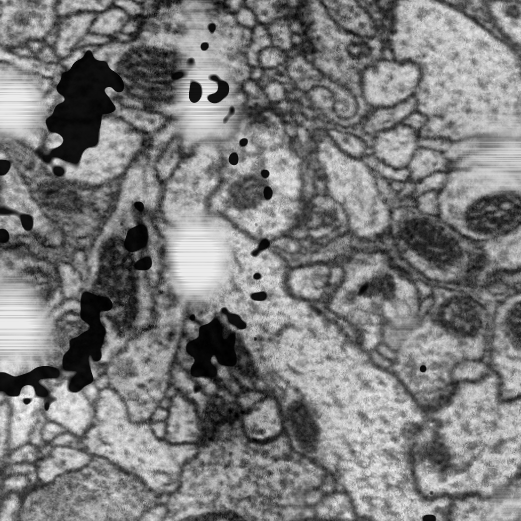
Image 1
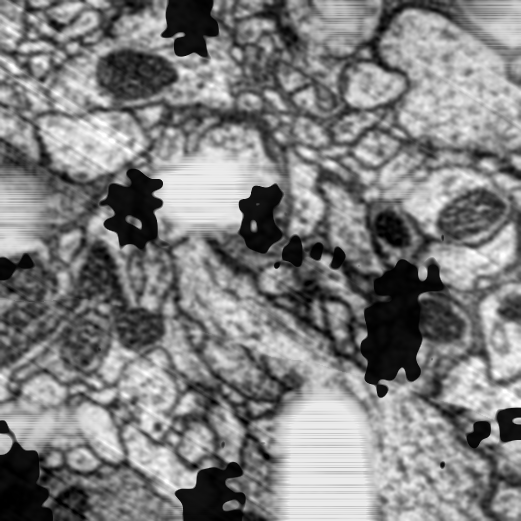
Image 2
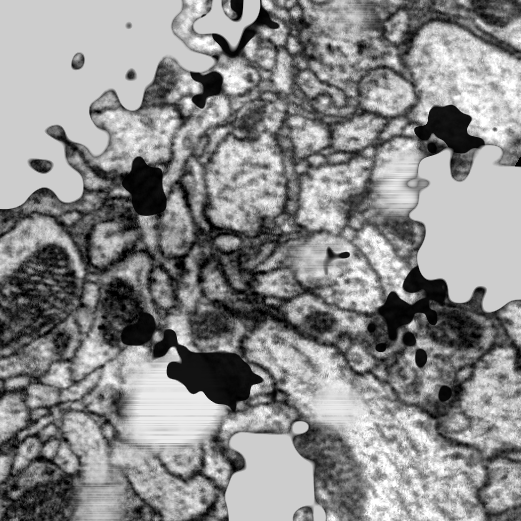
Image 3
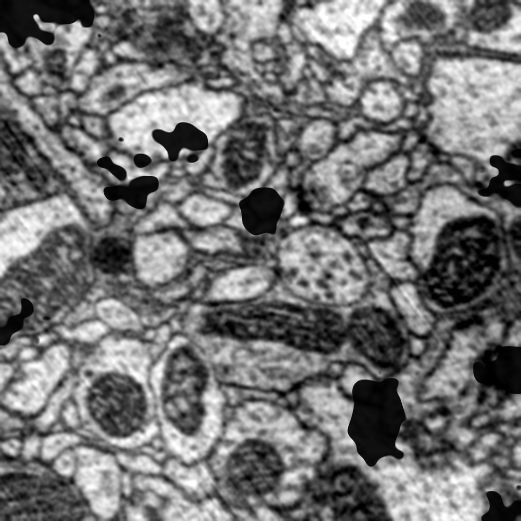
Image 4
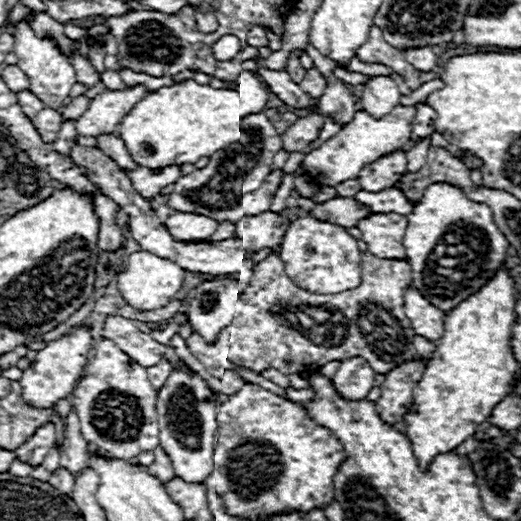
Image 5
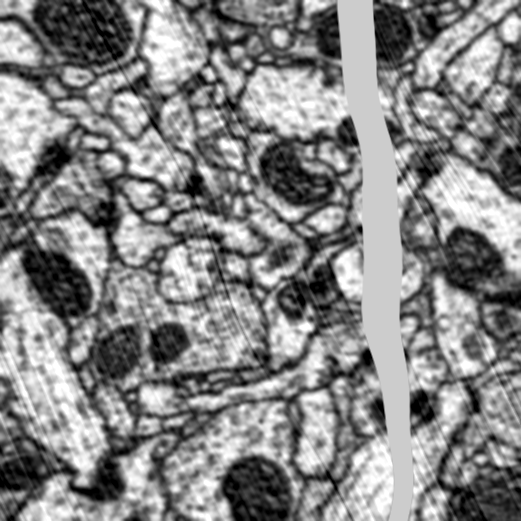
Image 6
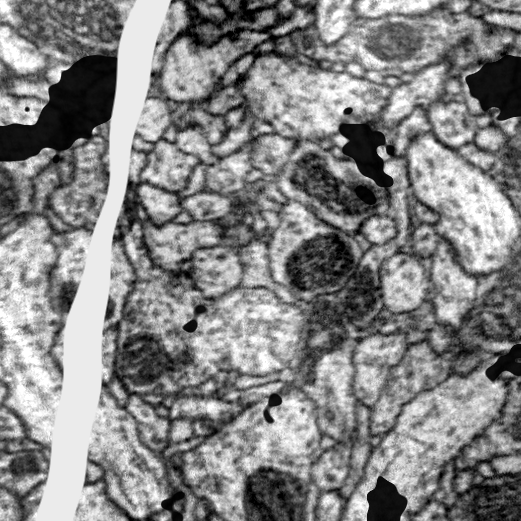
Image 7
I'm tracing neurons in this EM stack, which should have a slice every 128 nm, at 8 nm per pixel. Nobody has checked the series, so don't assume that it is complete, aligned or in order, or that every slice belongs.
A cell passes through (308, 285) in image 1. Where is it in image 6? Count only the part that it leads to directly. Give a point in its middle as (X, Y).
(290, 320)

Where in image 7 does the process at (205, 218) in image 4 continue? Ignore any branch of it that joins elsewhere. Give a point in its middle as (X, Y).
(377, 230)

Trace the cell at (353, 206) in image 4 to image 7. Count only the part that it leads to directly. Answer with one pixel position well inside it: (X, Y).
(205, 206)

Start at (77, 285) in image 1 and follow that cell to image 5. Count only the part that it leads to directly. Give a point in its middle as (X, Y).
(141, 348)

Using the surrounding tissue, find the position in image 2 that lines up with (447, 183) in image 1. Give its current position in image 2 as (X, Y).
(429, 180)

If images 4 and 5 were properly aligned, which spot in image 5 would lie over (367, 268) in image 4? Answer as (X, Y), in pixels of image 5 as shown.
(368, 256)

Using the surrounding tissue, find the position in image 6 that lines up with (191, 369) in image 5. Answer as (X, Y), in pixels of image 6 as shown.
(308, 357)

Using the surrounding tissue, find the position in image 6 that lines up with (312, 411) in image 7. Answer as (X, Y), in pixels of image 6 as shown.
(287, 409)

